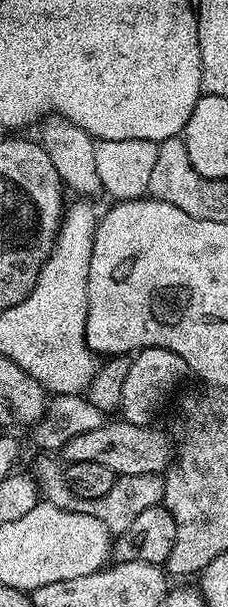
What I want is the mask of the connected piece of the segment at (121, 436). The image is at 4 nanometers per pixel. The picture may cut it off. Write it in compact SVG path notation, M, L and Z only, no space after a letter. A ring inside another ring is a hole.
M122 418L113 419L101 424L95 430L87 430L87 434L79 434L76 438L71 438L71 442L67 442L59 449L60 459L65 464L100 462L103 466L107 466L107 470L113 472L114 477L131 474L156 476L164 473L175 455L170 437L166 433L165 437L159 429L155 428L156 426L133 425Z

